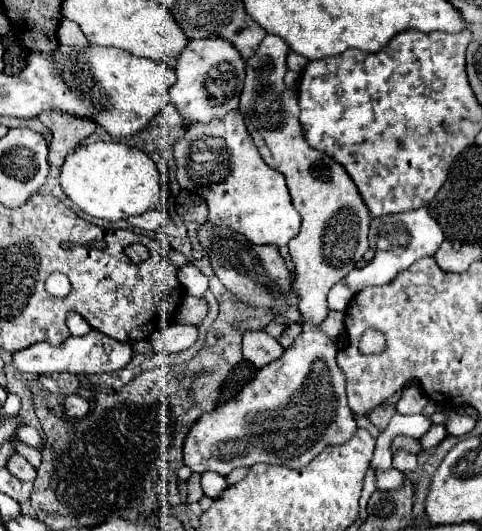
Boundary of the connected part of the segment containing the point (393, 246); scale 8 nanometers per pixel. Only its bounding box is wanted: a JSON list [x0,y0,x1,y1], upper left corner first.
[344,208,444,294]

